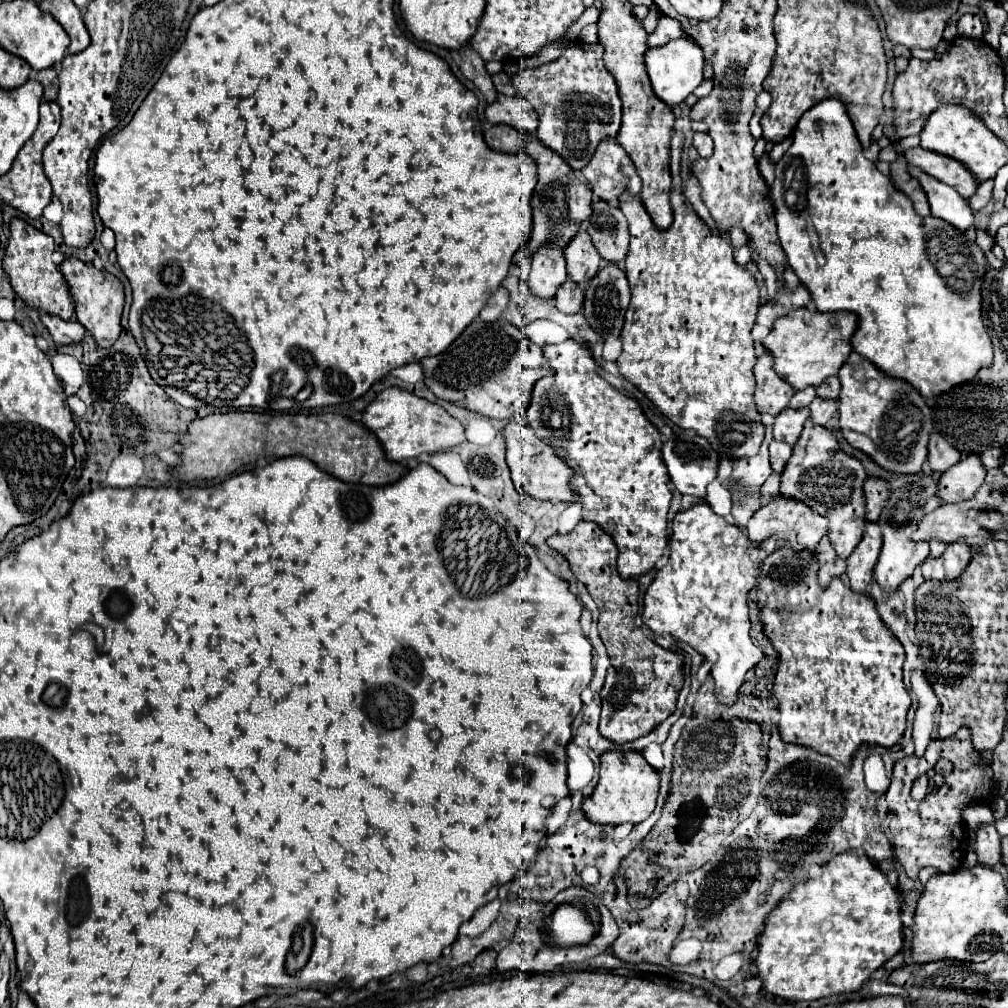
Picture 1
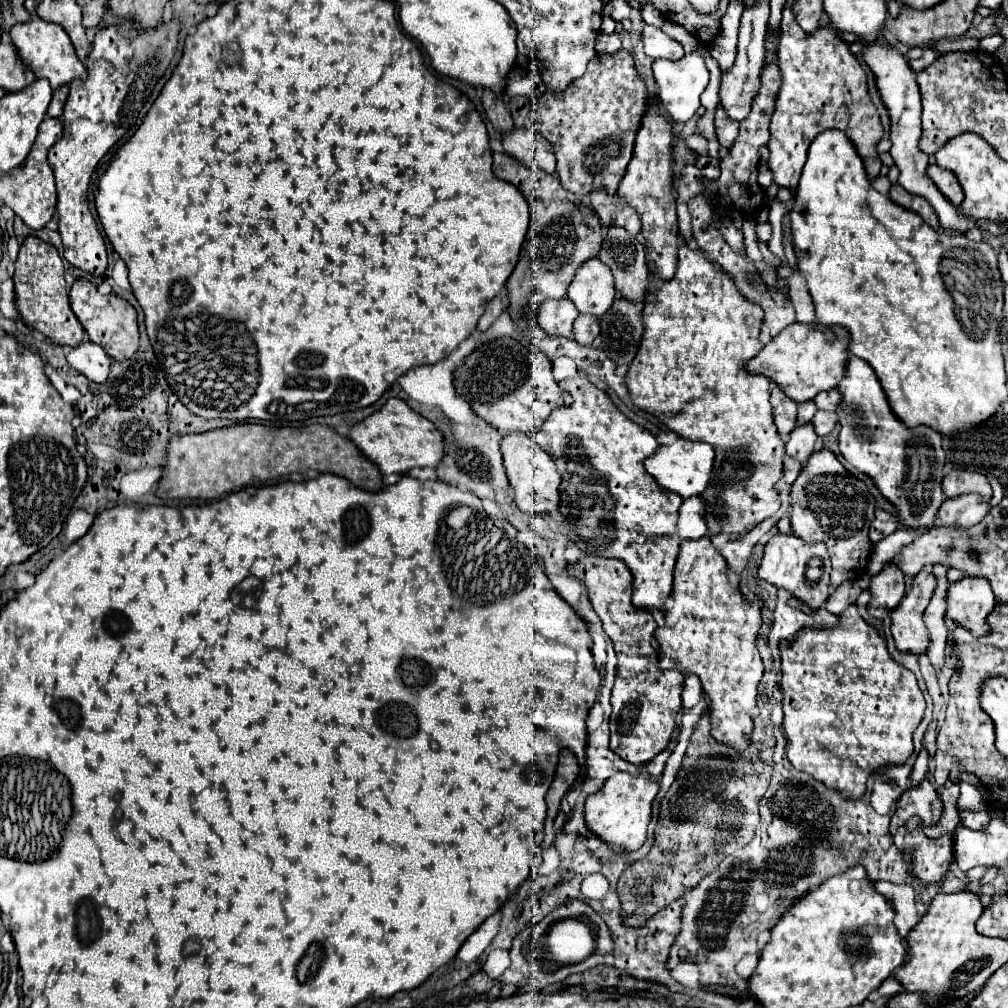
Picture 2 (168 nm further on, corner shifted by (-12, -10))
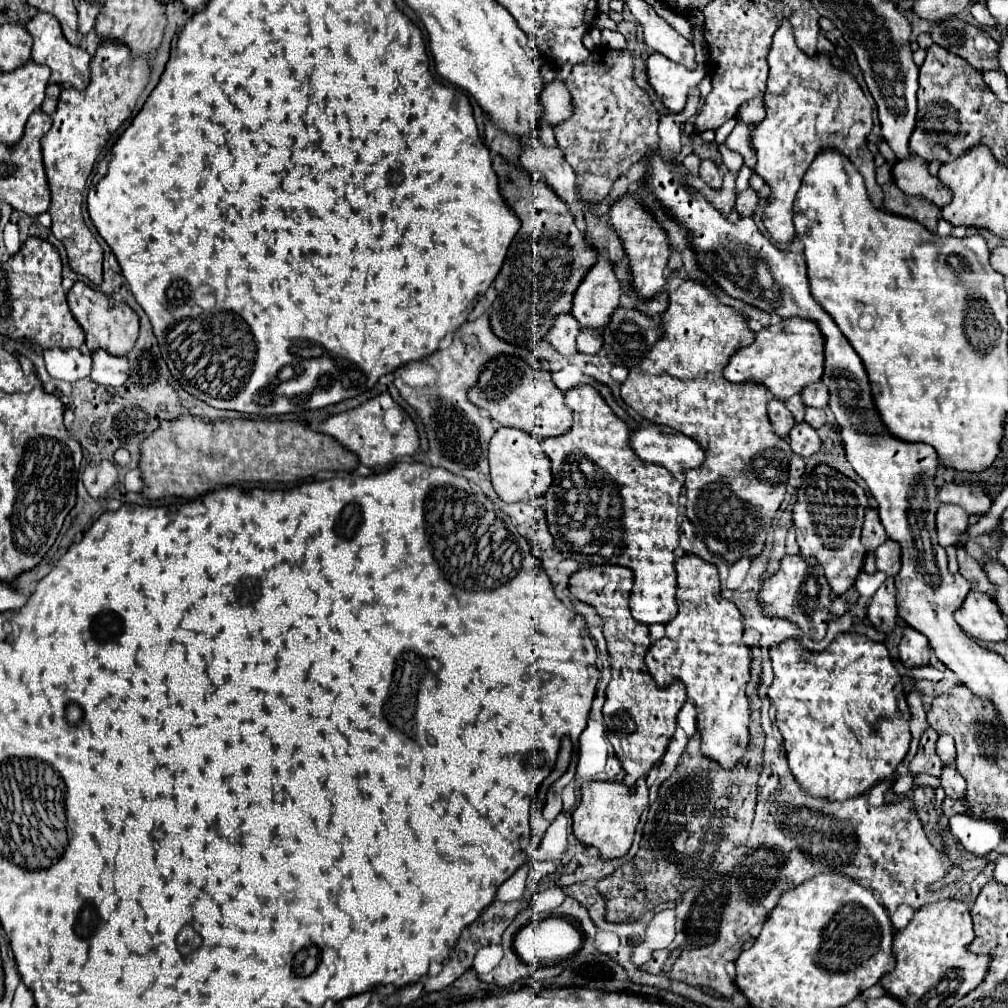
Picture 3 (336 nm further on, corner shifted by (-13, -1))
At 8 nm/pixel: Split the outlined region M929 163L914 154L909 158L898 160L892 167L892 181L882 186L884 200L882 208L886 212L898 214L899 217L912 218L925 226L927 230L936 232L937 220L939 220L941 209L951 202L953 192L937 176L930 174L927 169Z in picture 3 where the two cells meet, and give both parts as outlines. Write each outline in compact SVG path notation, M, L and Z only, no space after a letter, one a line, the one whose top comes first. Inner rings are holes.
M914 154L909 158L898 160L892 167L892 181L904 194L918 195L943 209L951 202L953 192L937 176L930 174L929 163Z
M894 181L883 185L882 191L884 193L882 208L886 212L898 214L899 217L912 218L927 230L936 232L937 220L941 214L941 209L937 205L922 196L904 194Z

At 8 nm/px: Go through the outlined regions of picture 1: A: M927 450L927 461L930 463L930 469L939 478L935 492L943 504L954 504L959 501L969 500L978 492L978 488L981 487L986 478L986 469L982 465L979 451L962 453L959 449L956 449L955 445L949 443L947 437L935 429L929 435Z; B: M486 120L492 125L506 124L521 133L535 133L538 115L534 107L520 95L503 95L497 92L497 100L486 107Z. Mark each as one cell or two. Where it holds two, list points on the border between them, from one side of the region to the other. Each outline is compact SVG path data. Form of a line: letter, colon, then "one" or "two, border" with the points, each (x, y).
A: two, border (962, 453), (955, 463), (938, 475)
B: one

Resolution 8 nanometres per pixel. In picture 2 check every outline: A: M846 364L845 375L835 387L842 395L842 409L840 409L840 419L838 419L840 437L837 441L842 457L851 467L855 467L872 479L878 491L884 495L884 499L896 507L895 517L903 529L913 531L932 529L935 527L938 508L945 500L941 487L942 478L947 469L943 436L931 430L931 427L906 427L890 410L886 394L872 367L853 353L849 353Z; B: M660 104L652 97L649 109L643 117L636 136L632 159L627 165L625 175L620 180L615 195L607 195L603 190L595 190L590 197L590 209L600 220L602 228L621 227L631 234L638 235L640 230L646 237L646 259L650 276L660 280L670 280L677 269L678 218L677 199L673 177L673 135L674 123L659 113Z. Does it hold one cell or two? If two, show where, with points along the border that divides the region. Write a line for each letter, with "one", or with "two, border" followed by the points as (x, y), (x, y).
A: one
B: two, border (615, 195), (617, 194), (638, 215), (641, 229)

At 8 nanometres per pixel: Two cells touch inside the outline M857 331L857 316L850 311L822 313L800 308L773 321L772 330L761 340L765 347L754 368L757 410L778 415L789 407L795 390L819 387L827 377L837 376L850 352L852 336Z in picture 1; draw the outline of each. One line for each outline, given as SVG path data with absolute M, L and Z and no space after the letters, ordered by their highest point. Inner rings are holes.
M804 307L773 321L772 330L761 340L761 343L774 357L774 370L778 376L786 380L794 390L802 390L809 386L819 387L827 377L837 376L850 356L850 352L853 351L851 340L856 331L857 316L850 311L822 313L821 311L810 311Z
M765 348L753 368L756 382L753 399L756 408L761 414L769 413L772 416L789 407L795 392L791 385L775 372L774 362L774 357Z

